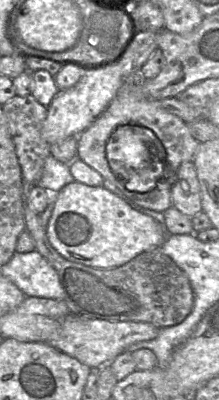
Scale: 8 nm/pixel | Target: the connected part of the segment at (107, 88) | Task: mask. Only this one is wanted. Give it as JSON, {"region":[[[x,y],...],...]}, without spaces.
{"region":[[[110,61],[100,67],[82,68],[84,73],[76,85],[67,90],[59,90],[47,107],[48,114],[41,130],[42,138],[49,145],[79,136],[102,114],[125,82],[119,69],[119,61]]]}

